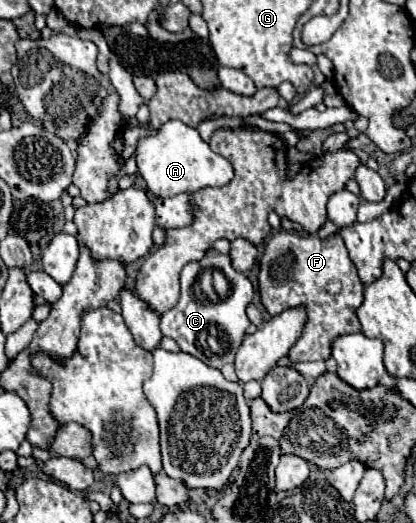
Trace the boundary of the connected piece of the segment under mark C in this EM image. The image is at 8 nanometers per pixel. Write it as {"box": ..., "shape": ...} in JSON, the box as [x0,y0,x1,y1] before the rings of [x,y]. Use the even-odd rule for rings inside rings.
{"box":[161,249,253,369],"shape":[[[209,249],[207,255],[201,261],[187,263],[183,267],[179,303],[173,309],[169,309],[161,315],[161,331],[163,331],[165,337],[175,339],[179,343],[181,351],[201,359],[209,367],[221,369],[225,363],[233,363],[235,351],[241,345],[241,341],[245,337],[245,331],[251,323],[245,315],[245,307],[251,303],[251,297],[253,297],[251,281],[243,273],[233,271],[229,255],[219,255],[213,249]],[[207,269],[219,269],[229,279],[229,293],[227,293],[225,299],[221,299],[217,303],[211,303],[203,295],[201,285],[199,285],[199,275]]]}

